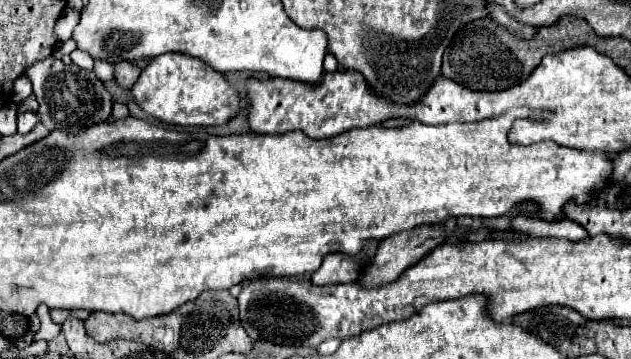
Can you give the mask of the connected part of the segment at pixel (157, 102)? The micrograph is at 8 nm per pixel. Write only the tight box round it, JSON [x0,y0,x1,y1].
[131,53,239,125]

